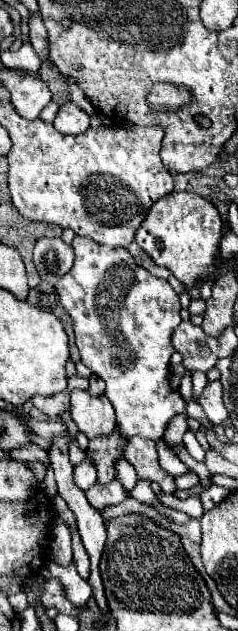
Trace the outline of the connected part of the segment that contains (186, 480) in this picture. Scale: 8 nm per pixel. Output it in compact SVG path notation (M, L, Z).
M189 471L189 473L181 475L181 477L177 477L175 485L177 485L177 489L191 489L191 487L199 485L199 477L193 471Z

